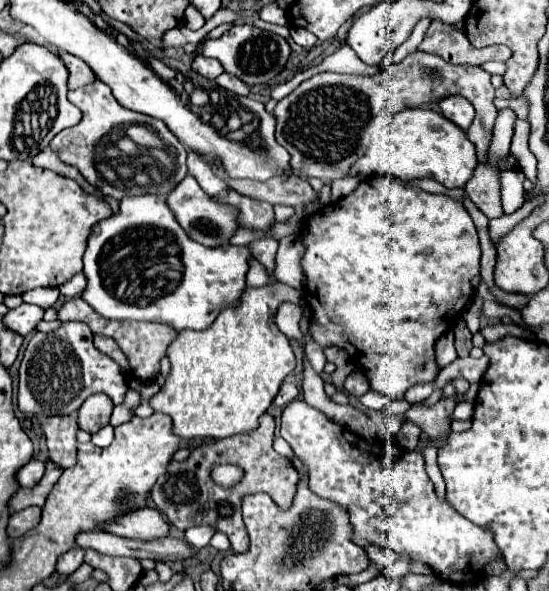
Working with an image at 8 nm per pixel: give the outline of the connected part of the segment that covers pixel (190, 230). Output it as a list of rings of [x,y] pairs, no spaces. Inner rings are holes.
[[[187,175],[169,195],[167,205],[171,207],[171,211],[175,213],[179,225],[187,231],[187,235],[205,245],[205,247],[215,247],[215,245],[229,245],[229,239],[233,237],[233,233],[241,227],[239,221],[235,221],[235,217],[239,217],[239,209],[235,209],[233,205],[227,203],[219,203],[211,197],[207,197],[207,193],[203,193],[203,189],[199,187],[199,183],[195,181],[195,177]]]

